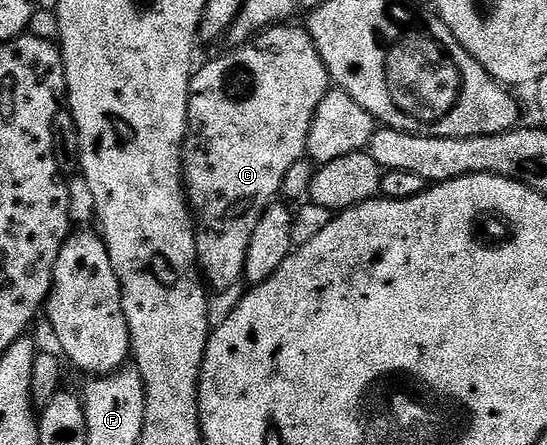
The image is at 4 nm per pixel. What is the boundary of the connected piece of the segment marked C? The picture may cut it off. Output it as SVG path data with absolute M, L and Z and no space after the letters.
M276 26L273 28L266 28L259 35L251 37L246 44L240 44L232 47L232 52L227 52L224 56L219 56L216 60L211 60L208 64L203 64L194 69L191 85L189 86L189 94L191 97L187 99L187 137L183 139L183 187L186 191L189 201L189 207L193 213L195 225L195 241L197 242L197 254L199 255L199 270L203 273L203 279L216 293L225 292L229 286L240 283L244 279L243 271L245 270L245 258L249 254L249 238L253 238L253 230L257 230L257 222L261 222L261 214L265 214L265 210L270 208L272 204L276 203L279 191L283 188L283 183L287 180L287 175L291 172L291 167L298 162L299 159L304 159L307 156L307 139L309 138L309 130L313 126L313 118L317 114L317 106L321 106L321 98L325 98L325 94L330 92L333 87L331 75L327 73L325 62L321 58L321 54L317 50L317 46L313 42L313 38L307 32L306 27L299 26L299 28L291 28L295 26Z

